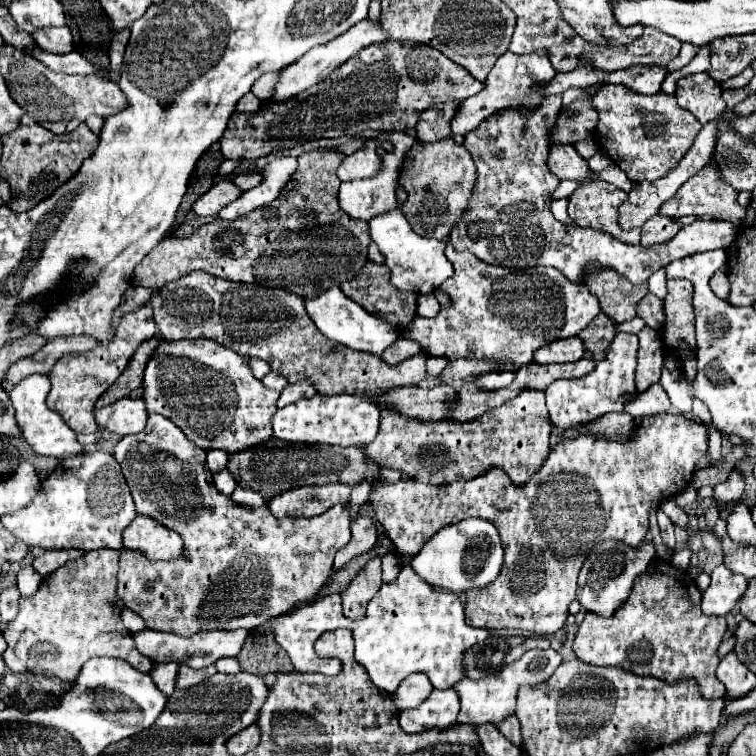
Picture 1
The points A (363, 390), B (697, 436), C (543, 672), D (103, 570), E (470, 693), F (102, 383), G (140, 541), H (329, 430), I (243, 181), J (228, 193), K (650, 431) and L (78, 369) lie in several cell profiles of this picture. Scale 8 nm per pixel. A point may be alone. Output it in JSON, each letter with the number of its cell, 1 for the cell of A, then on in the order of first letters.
{"A":1,"B":2,"C":3,"D":4,"E":3,"F":5,"G":6,"H":7,"I":8,"J":9,"K":2,"L":5}

